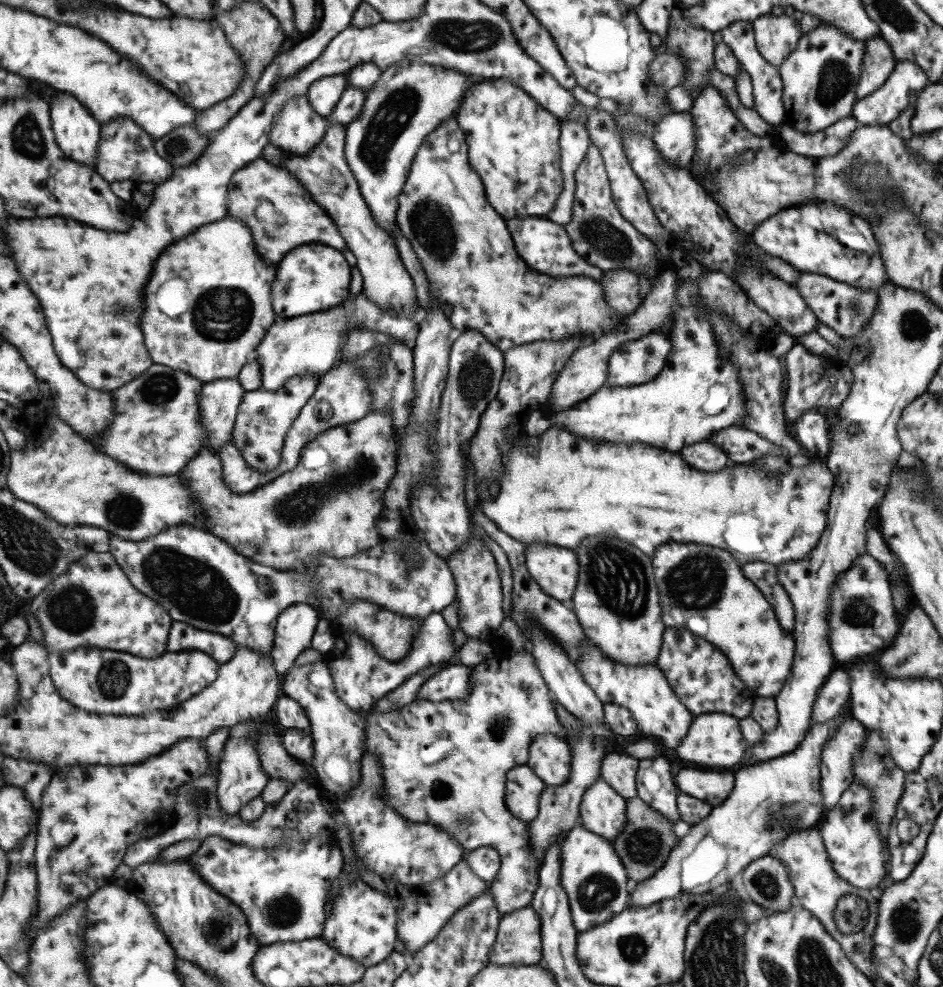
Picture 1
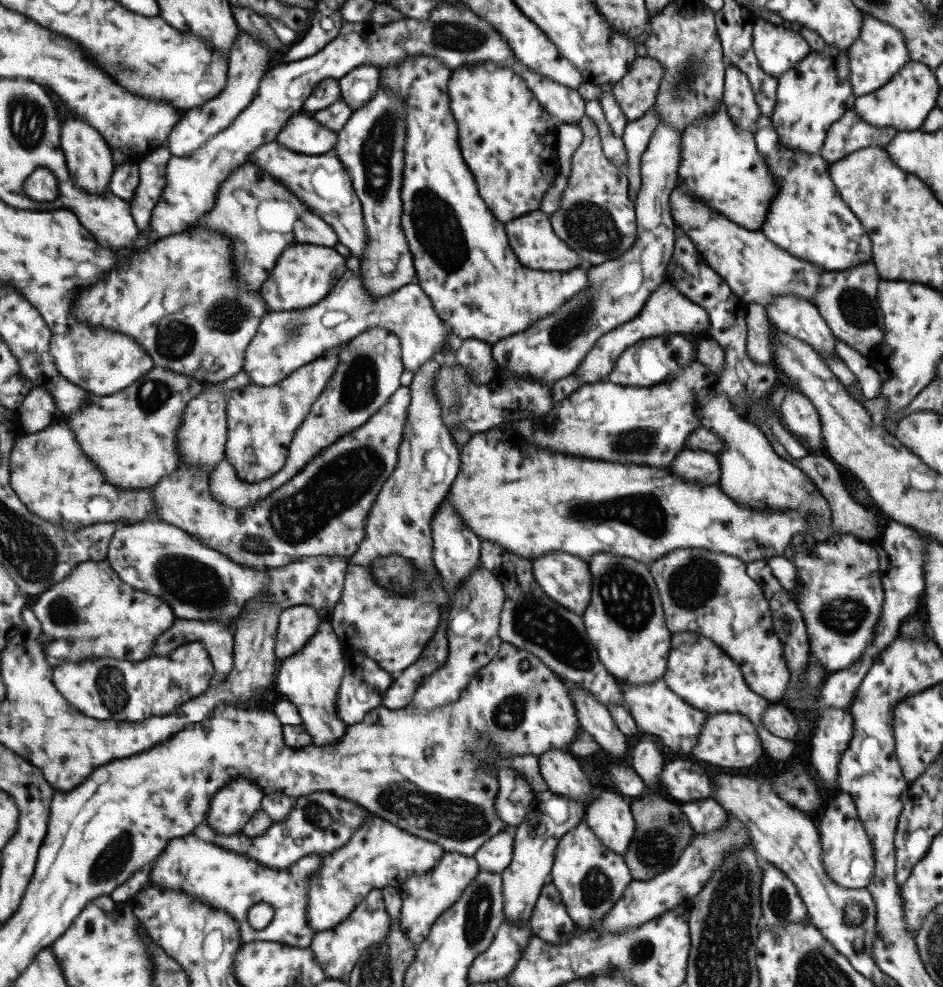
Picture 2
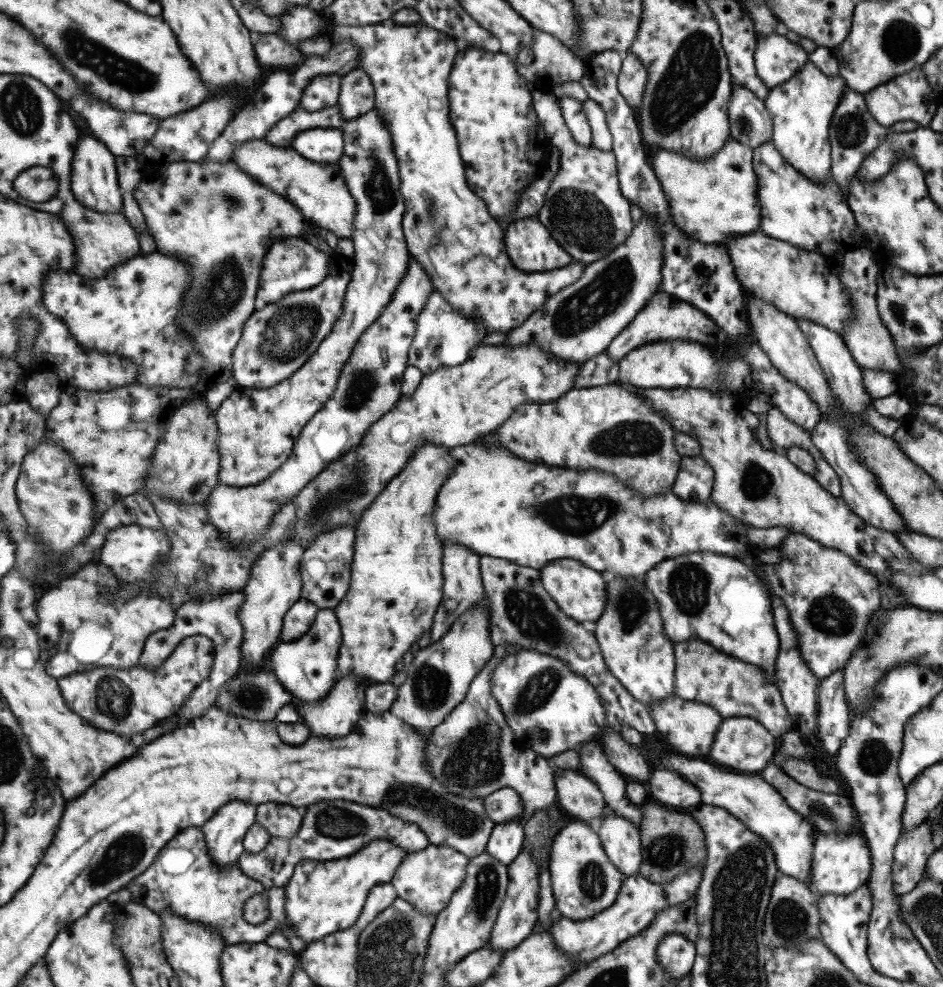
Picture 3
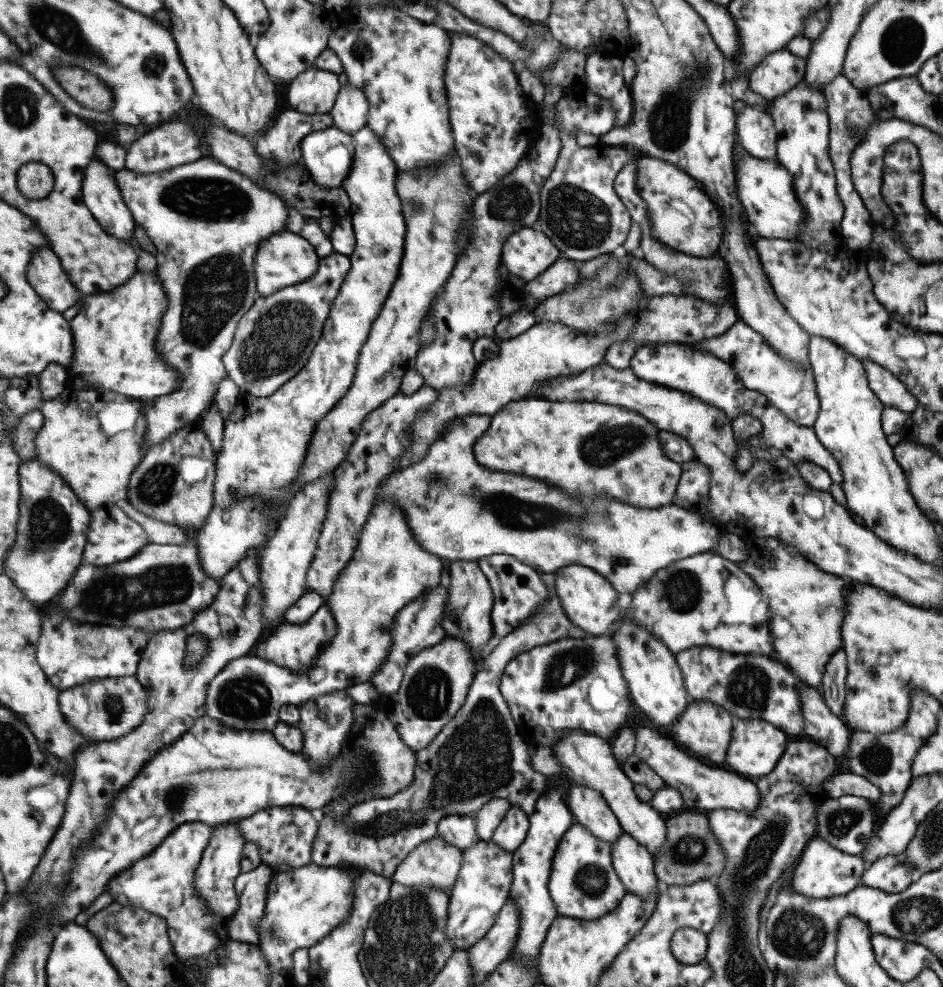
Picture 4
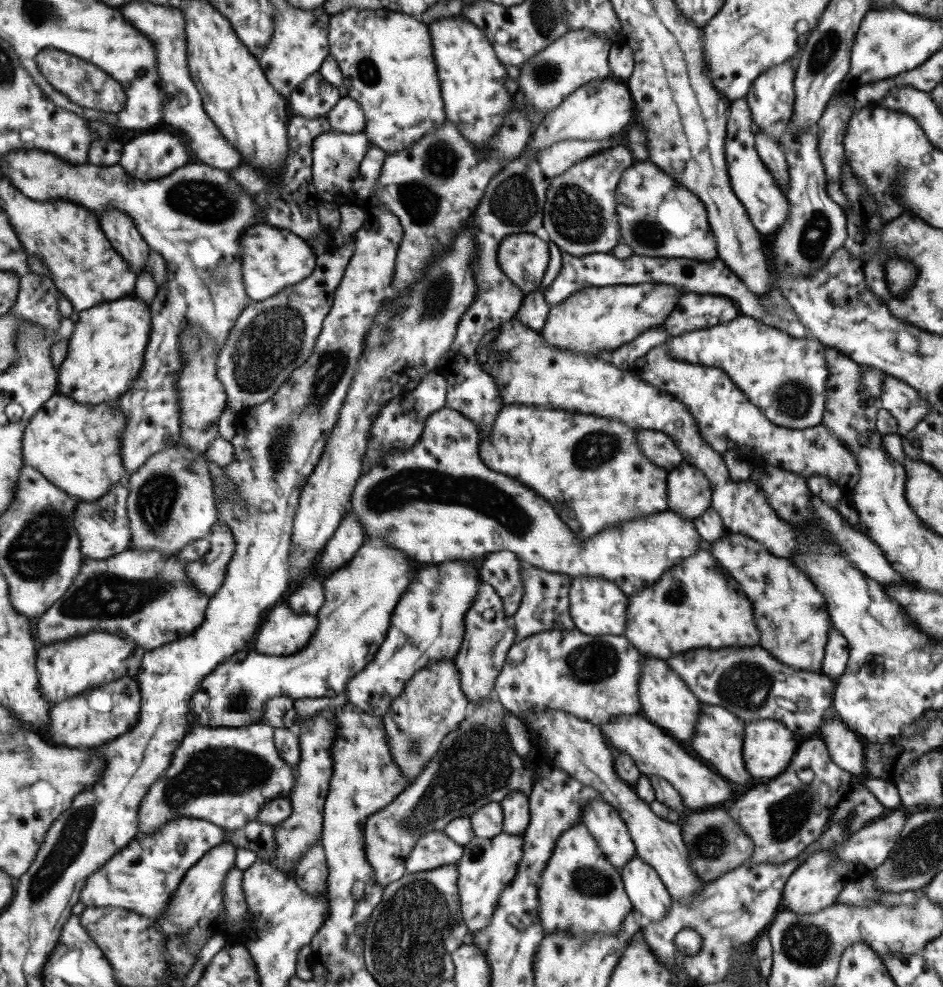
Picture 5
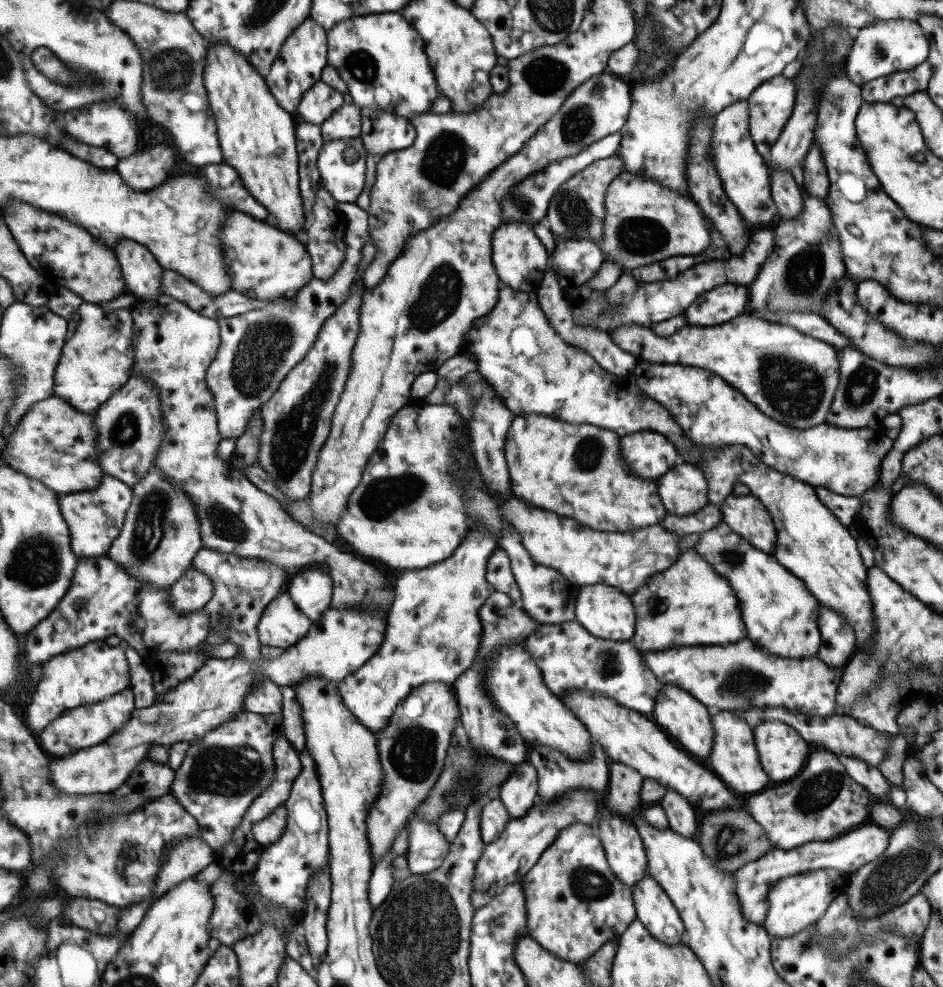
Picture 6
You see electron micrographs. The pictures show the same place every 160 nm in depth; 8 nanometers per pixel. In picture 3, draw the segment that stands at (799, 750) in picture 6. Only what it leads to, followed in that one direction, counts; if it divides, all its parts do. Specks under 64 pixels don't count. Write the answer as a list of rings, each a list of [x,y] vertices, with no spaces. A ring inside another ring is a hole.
[[[730,717],[722,719],[719,723],[707,756],[721,766],[755,774],[772,761],[772,757],[777,752],[777,746],[778,739],[771,736],[759,722],[746,717]]]

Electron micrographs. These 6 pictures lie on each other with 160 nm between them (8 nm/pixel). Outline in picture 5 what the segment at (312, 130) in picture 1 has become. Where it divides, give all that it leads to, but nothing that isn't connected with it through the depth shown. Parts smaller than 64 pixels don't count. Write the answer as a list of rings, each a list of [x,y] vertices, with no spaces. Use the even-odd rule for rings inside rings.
[[[329,130],[317,136],[313,147],[313,172],[319,201],[333,202],[338,206],[349,201],[354,181],[358,178],[360,162],[368,149],[369,142],[363,132],[345,134]]]

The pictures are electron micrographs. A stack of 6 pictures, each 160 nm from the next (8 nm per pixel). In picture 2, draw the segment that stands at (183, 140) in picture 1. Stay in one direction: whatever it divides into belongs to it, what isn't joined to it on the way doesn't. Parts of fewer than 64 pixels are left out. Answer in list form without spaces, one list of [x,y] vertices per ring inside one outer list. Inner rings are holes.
[[[166,144],[158,148],[155,152],[150,153],[141,160],[141,174],[143,178],[140,180],[139,188],[136,192],[136,197],[132,200],[132,213],[136,219],[137,226],[140,232],[150,232],[152,230],[152,216],[155,207],[162,197],[163,189],[166,187],[167,169],[169,161],[173,158],[174,154],[169,150]]]

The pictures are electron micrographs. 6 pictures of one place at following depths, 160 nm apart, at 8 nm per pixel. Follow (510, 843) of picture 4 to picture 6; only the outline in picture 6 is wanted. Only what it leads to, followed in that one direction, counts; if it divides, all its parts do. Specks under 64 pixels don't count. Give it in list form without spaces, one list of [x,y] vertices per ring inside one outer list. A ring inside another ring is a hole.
[[[527,760],[519,762],[500,787],[498,798],[508,815],[511,819],[521,816],[536,800],[536,770]]]

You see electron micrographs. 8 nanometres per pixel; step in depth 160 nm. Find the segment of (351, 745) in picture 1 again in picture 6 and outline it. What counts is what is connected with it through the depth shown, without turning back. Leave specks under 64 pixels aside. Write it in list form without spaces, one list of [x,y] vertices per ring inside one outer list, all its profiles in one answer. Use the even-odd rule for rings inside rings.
[[[285,589],[265,607],[258,633],[262,645],[289,648],[303,640],[313,624]]]

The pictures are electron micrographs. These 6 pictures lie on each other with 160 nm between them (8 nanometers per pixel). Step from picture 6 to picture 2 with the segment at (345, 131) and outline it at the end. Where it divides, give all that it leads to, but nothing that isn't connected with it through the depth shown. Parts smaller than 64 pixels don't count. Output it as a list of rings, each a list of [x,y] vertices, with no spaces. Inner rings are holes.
[[[359,65],[337,81],[340,99],[353,111],[376,94],[380,86],[380,72],[373,65]]]

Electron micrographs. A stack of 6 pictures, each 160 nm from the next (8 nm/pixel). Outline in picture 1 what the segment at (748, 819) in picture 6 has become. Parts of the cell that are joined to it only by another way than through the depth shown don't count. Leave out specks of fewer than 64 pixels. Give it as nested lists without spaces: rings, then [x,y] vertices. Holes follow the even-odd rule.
[[[634,797],[625,802],[626,823],[611,843],[627,878],[638,882],[649,878],[663,866],[678,838],[673,835],[674,824],[660,812],[643,803],[643,800]]]

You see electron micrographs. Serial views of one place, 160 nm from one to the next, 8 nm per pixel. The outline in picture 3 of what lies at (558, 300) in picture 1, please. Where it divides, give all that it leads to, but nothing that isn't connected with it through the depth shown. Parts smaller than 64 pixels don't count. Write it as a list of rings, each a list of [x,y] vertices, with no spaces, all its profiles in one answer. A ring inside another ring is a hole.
[[[391,18],[367,26],[341,26],[331,24],[331,36],[329,37],[330,43],[339,43],[339,41],[349,41],[358,48],[358,55],[356,56],[356,63],[354,68],[362,70],[370,80],[374,90],[374,109],[377,114],[380,114],[382,120],[386,124],[386,129],[389,131],[393,154],[397,161],[398,166],[398,191],[401,193],[402,201],[405,205],[404,213],[402,214],[402,233],[406,243],[406,248],[408,254],[413,256],[415,260],[419,261],[421,264],[421,270],[425,270],[425,274],[429,276],[431,284],[433,284],[433,291],[439,291],[447,300],[447,304],[461,316],[465,318],[471,318],[471,320],[482,322],[486,331],[489,333],[495,331],[506,332],[519,326],[523,321],[527,320],[528,316],[533,314],[535,310],[541,309],[543,302],[549,298],[552,294],[558,293],[562,288],[570,286],[573,282],[576,282],[581,276],[585,264],[581,261],[571,261],[568,266],[563,266],[563,268],[557,268],[551,271],[542,271],[539,273],[527,273],[515,269],[509,261],[509,257],[505,253],[504,242],[503,242],[503,230],[496,223],[495,218],[489,216],[488,210],[486,209],[486,204],[479,198],[473,191],[467,186],[464,166],[461,162],[461,157],[458,153],[458,142],[456,139],[456,134],[454,128],[452,127],[451,121],[448,115],[448,88],[447,80],[453,66],[453,59],[456,55],[456,46],[449,40],[447,35],[443,35],[438,30],[429,28],[425,26],[423,22],[416,22],[415,24],[407,25],[397,25]]]

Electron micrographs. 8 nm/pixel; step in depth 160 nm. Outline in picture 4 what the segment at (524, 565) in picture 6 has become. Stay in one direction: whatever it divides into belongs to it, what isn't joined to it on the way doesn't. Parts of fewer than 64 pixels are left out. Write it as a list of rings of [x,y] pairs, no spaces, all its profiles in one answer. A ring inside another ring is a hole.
[[[543,573],[539,574],[539,578],[541,582],[546,586],[547,598],[546,601],[542,605],[537,605],[534,613],[520,625],[516,626],[516,629],[513,629],[511,632],[508,632],[504,637],[500,638],[498,644],[487,654],[487,656],[483,657],[479,667],[474,674],[472,683],[469,685],[466,697],[464,698],[464,703],[461,705],[461,708],[453,715],[453,719],[449,720],[445,727],[441,729],[441,732],[437,733],[435,737],[433,737],[433,741],[429,742],[429,745],[425,747],[425,749],[421,749],[417,751],[415,758],[415,768],[414,768],[414,777],[412,778],[412,783],[406,787],[404,790],[397,792],[395,795],[391,796],[389,799],[387,798],[369,798],[364,802],[359,804],[354,804],[348,808],[348,814],[342,818],[342,820],[337,820],[334,822],[334,819],[330,816],[324,816],[322,814],[322,808],[317,808],[317,810],[310,809],[311,814],[313,814],[313,818],[318,822],[318,835],[314,844],[313,849],[313,862],[317,864],[317,866],[321,867],[338,867],[338,864],[351,864],[353,866],[359,867],[361,869],[366,869],[367,871],[373,871],[375,874],[382,876],[383,878],[387,878],[387,880],[392,880],[392,874],[397,866],[405,856],[411,852],[415,848],[415,846],[420,845],[421,842],[427,840],[428,838],[433,838],[436,836],[436,826],[440,821],[440,818],[444,818],[448,814],[474,814],[476,813],[481,806],[485,803],[489,802],[489,800],[495,798],[501,798],[507,800],[511,805],[518,806],[527,816],[529,816],[534,809],[534,804],[537,802],[537,798],[541,796],[541,794],[545,794],[549,788],[553,788],[554,780],[553,775],[541,774],[536,770],[531,769],[531,759],[529,759],[529,750],[526,744],[523,742],[523,737],[518,733],[517,726],[513,723],[512,717],[510,715],[510,710],[506,705],[506,702],[503,700],[501,693],[498,689],[498,684],[500,681],[500,676],[503,674],[504,666],[507,664],[507,661],[510,658],[513,658],[515,655],[518,655],[521,651],[529,650],[534,646],[541,646],[545,643],[551,641],[557,641],[558,638],[562,634],[571,634],[571,636],[575,637],[580,632],[575,629],[572,622],[565,616],[564,610],[560,605],[559,599],[556,597],[556,592],[554,589],[554,580],[555,575],[553,573]]]

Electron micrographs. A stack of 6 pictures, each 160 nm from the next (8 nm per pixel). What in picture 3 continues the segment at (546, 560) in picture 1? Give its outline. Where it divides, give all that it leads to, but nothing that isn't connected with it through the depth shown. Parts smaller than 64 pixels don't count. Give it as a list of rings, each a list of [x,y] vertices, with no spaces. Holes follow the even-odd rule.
[[[561,558],[543,565],[539,570],[539,578],[553,602],[569,618],[578,623],[585,620],[595,623],[600,618],[606,603],[606,584],[601,572],[591,570],[577,560]]]

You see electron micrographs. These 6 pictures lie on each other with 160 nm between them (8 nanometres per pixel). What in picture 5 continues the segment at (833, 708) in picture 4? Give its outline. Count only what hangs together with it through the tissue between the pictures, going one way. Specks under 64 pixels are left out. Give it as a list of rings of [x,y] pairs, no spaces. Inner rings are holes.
[[[829,627],[824,646],[821,672],[831,680],[837,680],[844,672],[848,661],[848,646],[841,633]]]

